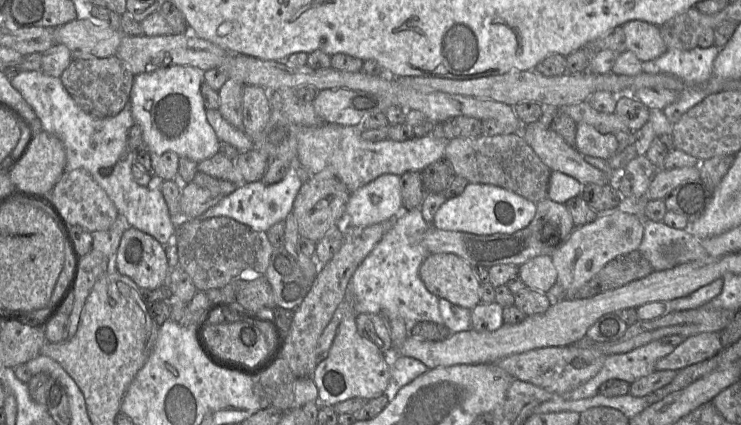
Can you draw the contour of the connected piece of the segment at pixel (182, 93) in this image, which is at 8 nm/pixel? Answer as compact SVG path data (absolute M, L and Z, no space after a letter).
M153 65L158 66L157 68L151 71L145 71L143 73L137 74L134 78L134 82L132 85L131 93L130 93L130 104L131 104L131 112L132 116L135 120L135 124L138 124L142 128L143 139L145 143L146 149L150 153L163 154L164 152L174 152L179 157L189 158L197 163L211 158L215 154L219 153L219 139L212 128L212 126L207 121L206 117L206 107L204 105L204 101L201 95L201 85L203 83L203 72L195 67L189 65Z

